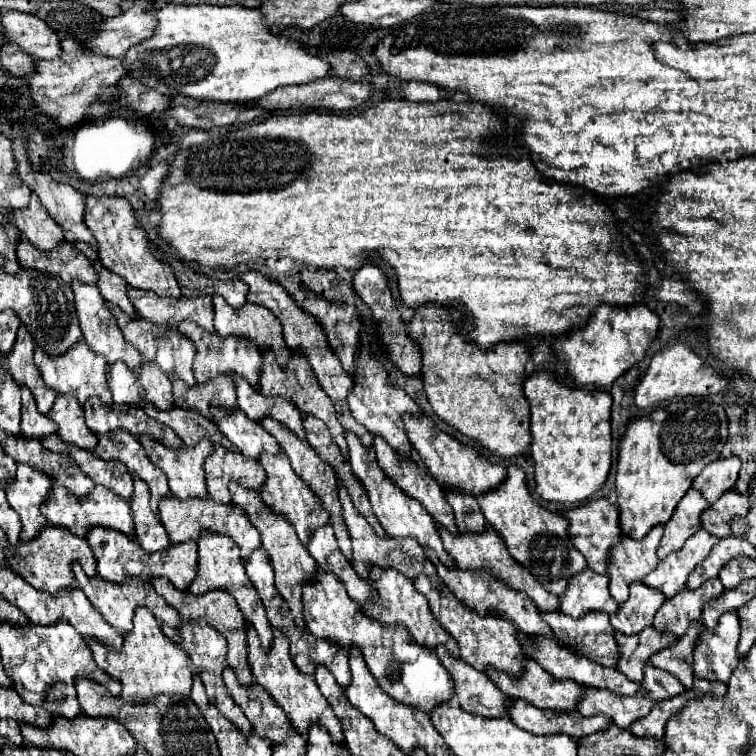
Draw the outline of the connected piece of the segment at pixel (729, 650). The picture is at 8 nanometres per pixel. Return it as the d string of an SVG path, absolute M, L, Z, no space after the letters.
M725 612L715 630L703 628L693 650L693 674L697 678L727 682L737 668L739 652L739 618L737 612Z

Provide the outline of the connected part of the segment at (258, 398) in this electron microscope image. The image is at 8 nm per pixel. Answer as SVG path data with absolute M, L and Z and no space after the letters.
M233 380L237 386L237 406L255 422L265 416L277 418L281 424L289 426L301 440L305 440L305 432L301 426L301 414L293 402L285 396L265 396L255 392L245 380Z

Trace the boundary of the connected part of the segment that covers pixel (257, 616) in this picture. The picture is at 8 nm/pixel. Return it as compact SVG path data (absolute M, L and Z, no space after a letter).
M203 530L201 538L197 540L197 546L199 546L199 550L197 550L197 576L193 578L193 582L189 584L187 590L191 594L205 594L209 590L225 590L225 592L229 592L237 600L245 620L251 622L251 626L257 630L261 646L265 650L269 650L271 640L273 640L273 630L271 630L271 624L269 624L269 620L265 616L265 608L263 608L263 604L259 600L259 594L253 588L247 572L245 572L245 566L241 562L239 550L237 550L237 544L231 538L227 538L225 534Z

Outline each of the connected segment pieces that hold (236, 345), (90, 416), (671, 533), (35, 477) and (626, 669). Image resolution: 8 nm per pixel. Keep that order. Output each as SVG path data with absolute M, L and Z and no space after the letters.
M181 320L177 324L177 330L181 330L181 334L185 334L189 340L193 340L195 344L195 362L193 362L193 374L197 384L207 382L209 378L217 378L221 376L239 376L245 378L255 390L259 390L259 376L261 376L261 362L263 356L257 348L255 342L249 342L243 336L219 336L219 334L211 334L207 330L203 330L201 326L197 326L191 320Z
M93 396L83 404L83 412L85 412L87 426L93 432L125 428L133 436L151 434L159 442L163 442L165 446L171 446L171 448L179 448L183 444L181 438L169 426L163 426L157 420L149 418L139 406L125 406L125 404L123 406L121 404L107 406L97 396Z
M695 488L687 490L687 494L679 502L673 518L665 524L665 534L663 534L661 544L657 548L659 560L669 556L671 552L677 552L685 544L685 540L701 528L699 514L707 506L709 506L709 502L701 496L701 492L697 492Z
M17 464L13 482L5 486L9 506L21 518L21 538L31 540L45 526L45 518L39 506L45 502L51 490L51 480L45 472L31 468L29 464Z
M645 628L633 636L615 632L615 640L621 654L617 670L621 670L631 682L641 682L643 666L649 662L649 658L675 642L673 634L659 634L653 628Z

